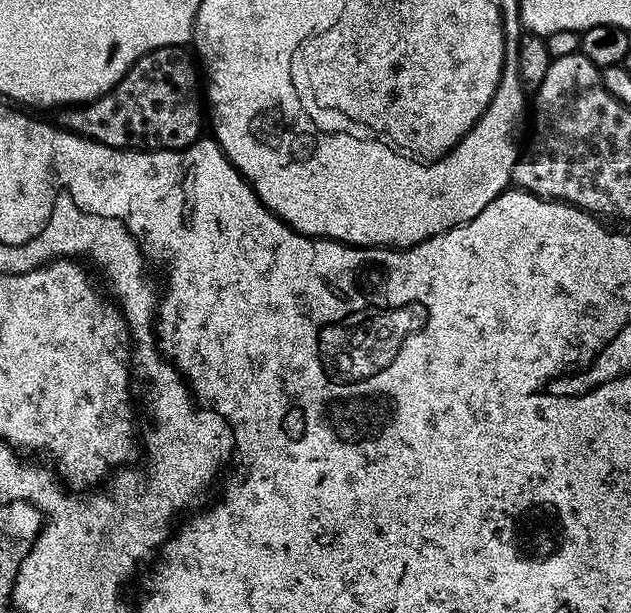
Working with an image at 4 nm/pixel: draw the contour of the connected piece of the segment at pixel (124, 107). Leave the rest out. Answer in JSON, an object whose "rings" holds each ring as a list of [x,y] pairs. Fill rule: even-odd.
{"rings":[[[163,44],[158,50],[142,53],[131,69],[106,94],[101,94],[94,102],[62,109],[60,125],[73,134],[89,138],[93,142],[101,142],[116,150],[184,150],[202,137],[201,118],[203,122],[203,106],[202,103],[201,106],[197,103],[199,70],[191,54],[190,58],[187,51],[169,44]]]}

